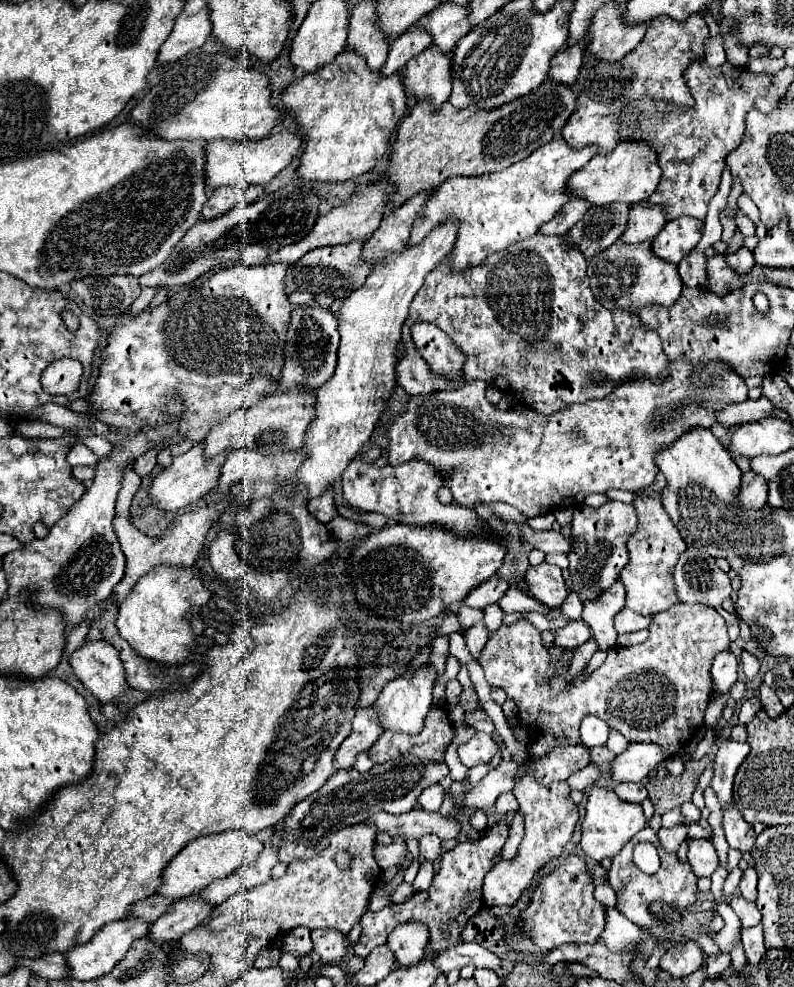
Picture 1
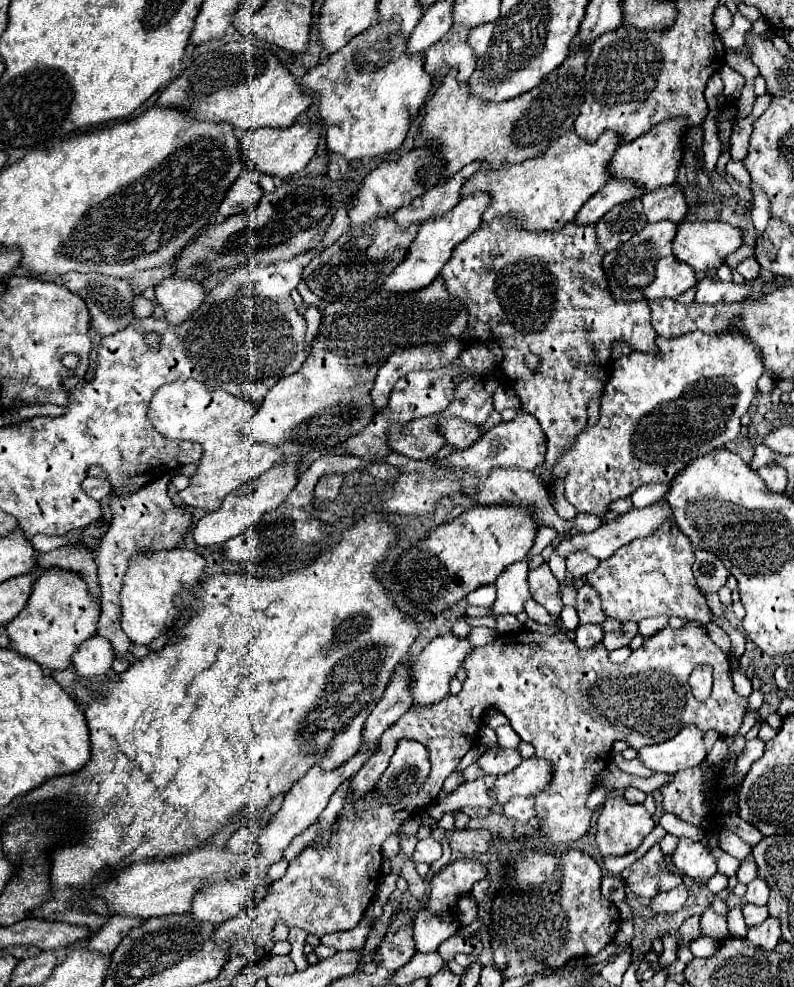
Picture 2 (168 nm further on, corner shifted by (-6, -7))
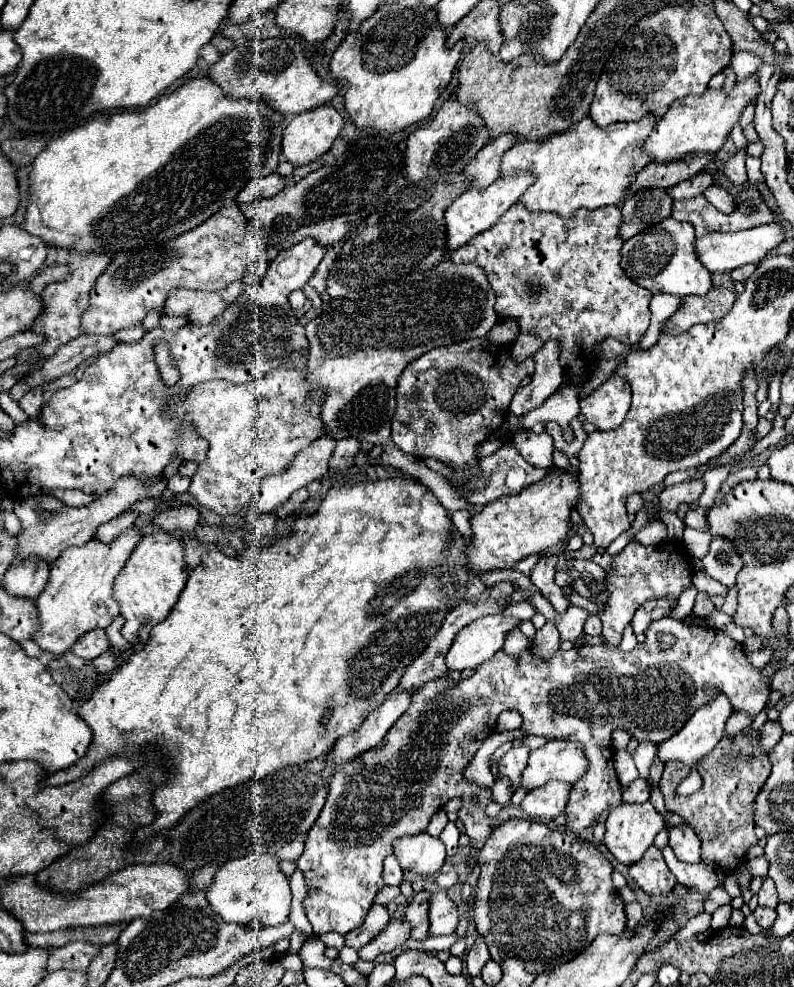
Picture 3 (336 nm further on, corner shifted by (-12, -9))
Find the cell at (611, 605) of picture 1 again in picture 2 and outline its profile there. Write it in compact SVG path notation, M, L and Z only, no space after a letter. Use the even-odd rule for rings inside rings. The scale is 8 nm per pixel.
M588 584L578 590L578 618L580 624L604 624L606 620L598 592Z

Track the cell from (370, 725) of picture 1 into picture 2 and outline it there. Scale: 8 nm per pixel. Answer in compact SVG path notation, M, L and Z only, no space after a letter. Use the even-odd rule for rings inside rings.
M410 662L398 666L380 702L370 712L368 722L364 724L364 730L362 730L362 740L366 742L366 746L376 748L380 742L380 736L392 724L396 724L396 720L400 720L400 716L408 710L408 690L404 690L404 674L408 674L408 666Z

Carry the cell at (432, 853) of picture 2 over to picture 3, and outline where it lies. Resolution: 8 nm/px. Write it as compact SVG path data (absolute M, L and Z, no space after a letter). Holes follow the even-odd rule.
M420 832L416 836L404 836L402 840L394 840L392 848L402 870L410 870L416 874L438 872L446 858L444 844L440 842L440 838L432 838L428 832Z

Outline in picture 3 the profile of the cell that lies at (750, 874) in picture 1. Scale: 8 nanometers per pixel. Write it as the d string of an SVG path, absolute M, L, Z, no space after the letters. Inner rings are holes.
M766 878L760 892L758 892L758 904L766 906L766 908L776 908L778 906L778 894L776 894L776 886L774 880Z

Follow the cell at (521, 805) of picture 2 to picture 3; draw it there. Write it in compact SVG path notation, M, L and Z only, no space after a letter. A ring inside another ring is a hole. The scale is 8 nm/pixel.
M552 780L548 784L544 784L542 788L534 788L524 798L520 808L522 808L526 818L552 820L552 818L556 818L556 816L560 816L564 812L568 796L570 796L570 790L572 790L570 782Z

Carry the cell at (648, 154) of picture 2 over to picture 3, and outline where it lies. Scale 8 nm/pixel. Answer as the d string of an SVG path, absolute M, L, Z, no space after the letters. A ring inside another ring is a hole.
M754 72L738 80L730 92L708 88L700 96L686 96L682 100L676 100L666 112L666 116L656 122L656 128L646 140L644 150L652 154L656 162L678 160L682 156L688 156L690 152L716 152L728 140L744 108L750 102L754 102L758 94L760 94L760 82L758 82L758 74Z

